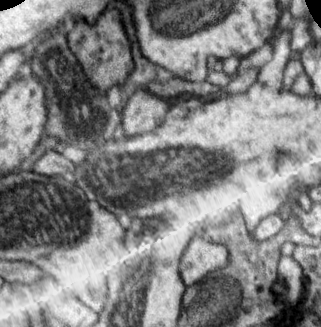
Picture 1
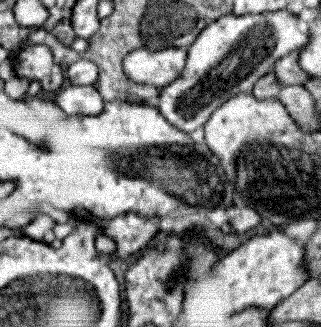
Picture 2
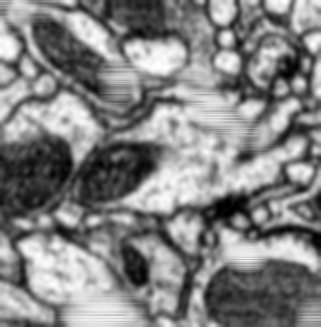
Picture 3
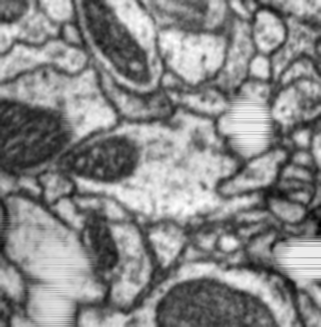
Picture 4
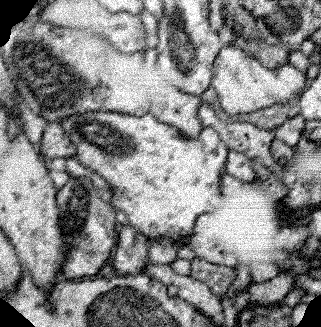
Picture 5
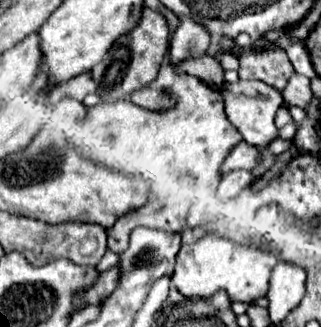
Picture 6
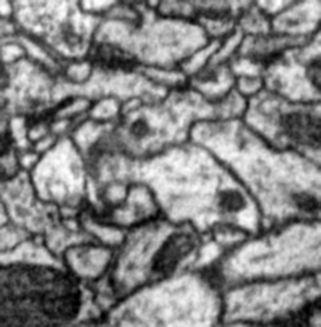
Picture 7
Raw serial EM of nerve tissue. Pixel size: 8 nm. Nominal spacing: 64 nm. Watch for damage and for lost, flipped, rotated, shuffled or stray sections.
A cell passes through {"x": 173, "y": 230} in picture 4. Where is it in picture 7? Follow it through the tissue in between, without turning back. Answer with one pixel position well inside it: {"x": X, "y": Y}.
{"x": 89, "y": 263}

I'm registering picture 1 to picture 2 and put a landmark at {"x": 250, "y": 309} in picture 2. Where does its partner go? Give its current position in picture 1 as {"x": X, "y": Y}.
{"x": 7, "y": 81}

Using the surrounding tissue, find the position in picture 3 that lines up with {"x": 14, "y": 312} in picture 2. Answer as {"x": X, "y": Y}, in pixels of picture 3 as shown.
{"x": 297, "y": 302}

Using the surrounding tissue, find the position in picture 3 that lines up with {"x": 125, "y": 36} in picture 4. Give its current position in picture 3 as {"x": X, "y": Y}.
{"x": 87, "y": 53}

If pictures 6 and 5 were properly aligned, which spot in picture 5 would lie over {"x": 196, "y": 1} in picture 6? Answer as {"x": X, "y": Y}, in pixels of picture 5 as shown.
{"x": 115, "y": 300}

